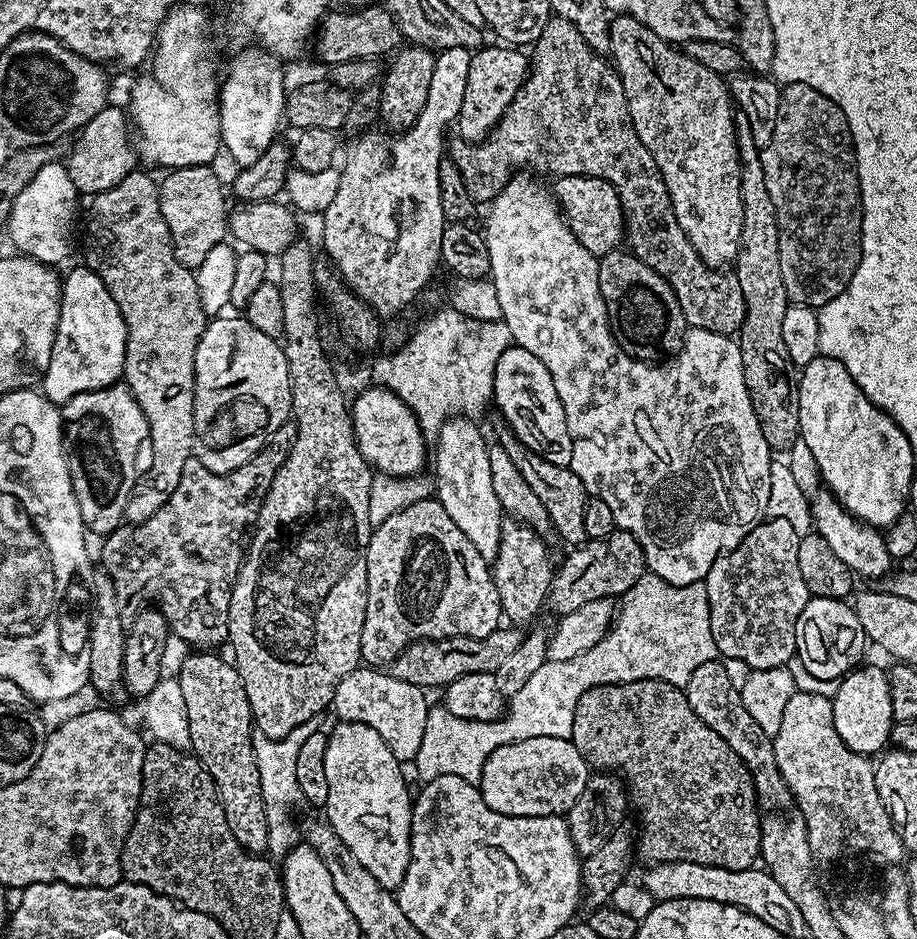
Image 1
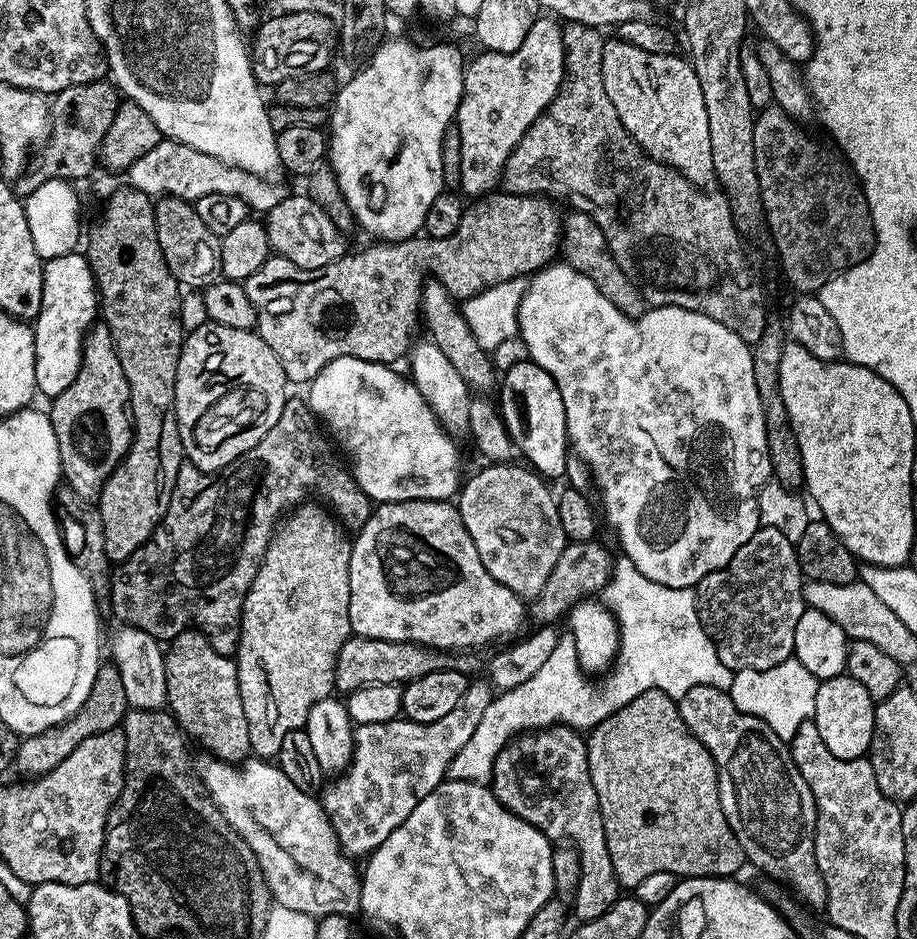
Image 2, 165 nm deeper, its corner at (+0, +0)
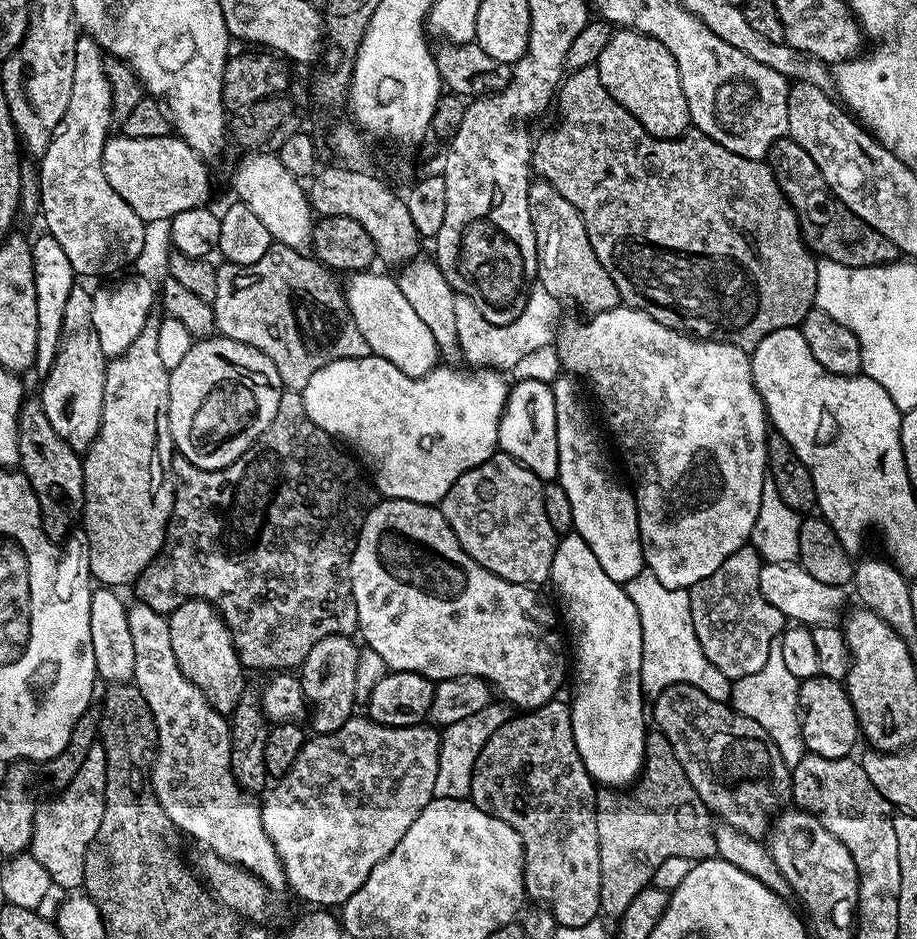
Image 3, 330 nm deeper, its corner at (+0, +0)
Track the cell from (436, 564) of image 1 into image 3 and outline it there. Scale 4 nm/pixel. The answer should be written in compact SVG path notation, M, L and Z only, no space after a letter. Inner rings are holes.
M387 498L373 504L368 512L368 517L364 519L364 525L360 528L360 537L356 540L356 549L352 551L352 565L348 567L348 577L352 580L352 593L358 610L359 635L364 635L364 640L368 643L365 645L374 654L378 654L378 658L382 658L382 662L386 662L391 671L422 674L426 679L433 682L458 678L459 676L477 676L485 680L487 684L492 685L499 695L501 692L505 696L503 699L513 709L516 707L516 710L531 710L549 704L559 693L556 691L563 686L564 675L567 672L569 675L570 660L569 657L568 660L564 657L566 636L558 623L557 609L553 605L552 609L536 593L539 591L535 587L526 584L511 584L508 580L498 578L478 562L474 562L474 558L470 558L470 554L466 554L466 550L462 550L454 530L450 530L450 522L446 522L446 518L437 505L423 504L413 500L389 500Z

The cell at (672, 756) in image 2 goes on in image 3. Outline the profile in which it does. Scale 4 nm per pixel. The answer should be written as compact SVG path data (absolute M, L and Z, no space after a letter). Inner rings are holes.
M652 730L644 738L644 766L638 779L627 790L613 790L601 787L596 794L596 821L598 822L598 842L600 843L600 869L602 870L602 890L600 891L600 911L606 917L619 918L626 906L634 902L634 897L652 883L654 870L666 862L666 858L690 858L693 862L710 860L717 855L715 848L714 817L698 798L698 790L690 786L674 746L659 730Z

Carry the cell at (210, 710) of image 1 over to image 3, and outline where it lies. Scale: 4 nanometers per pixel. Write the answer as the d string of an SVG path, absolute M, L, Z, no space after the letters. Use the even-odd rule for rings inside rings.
M205 600L182 602L174 611L167 613L167 617L170 646L174 650L174 658L178 658L182 674L202 690L211 708L222 714L231 714L244 697L246 669L240 665L232 635L224 625L224 619L215 606Z

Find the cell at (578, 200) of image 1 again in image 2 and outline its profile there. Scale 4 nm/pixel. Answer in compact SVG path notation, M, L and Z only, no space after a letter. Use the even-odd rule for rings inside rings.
M489 194L481 196L475 202L469 203L465 207L462 218L458 222L458 230L446 238L434 238L433 236L425 235L423 237L424 240L413 238L399 242L372 242L372 245L365 252L356 252L353 256L352 253L345 254L338 262L334 262L330 266L322 266L318 270L302 270L302 266L294 266L294 262L290 262L286 258L275 254L269 255L265 264L249 280L243 281L243 285L246 294L250 298L250 302L256 308L255 331L259 332L260 337L266 342L266 346L270 346L270 350L274 350L274 354L278 354L278 358L282 362L282 370L286 374L289 385L307 385L327 364L334 362L334 358L349 356L350 358L358 358L366 362L387 364L389 366L395 365L397 363L395 360L400 360L403 356L405 359L406 353L413 343L412 331L415 330L416 324L418 328L418 321L421 319L420 287L422 279L420 280L420 275L423 272L429 272L427 275L431 279L438 281L442 286L446 286L446 290L450 293L453 300L463 302L469 300L474 294L478 294L495 284L501 284L507 280L519 280L521 278L531 277L533 274L539 272L540 269L547 268L549 264L553 263L557 259L558 249L562 244L562 212L556 209L559 207L547 196L496 195Z

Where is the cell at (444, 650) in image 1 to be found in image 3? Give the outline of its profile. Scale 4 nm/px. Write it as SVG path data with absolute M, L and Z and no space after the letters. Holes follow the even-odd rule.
M331 636L322 638L310 654L306 654L303 664L298 669L298 679L304 691L305 701L310 705L310 716L312 712L312 732L316 734L327 734L336 732L347 720L353 719L352 707L358 704L356 698L356 667L360 661L361 649L356 648L355 639L352 636Z

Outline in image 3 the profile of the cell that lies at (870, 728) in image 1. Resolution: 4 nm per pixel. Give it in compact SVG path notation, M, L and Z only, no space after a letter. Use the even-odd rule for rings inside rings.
M822 675L801 680L799 711L802 713L800 728L804 746L811 755L835 760L843 760L853 755L852 747L861 731L856 723L856 711L848 697L847 687L841 681Z

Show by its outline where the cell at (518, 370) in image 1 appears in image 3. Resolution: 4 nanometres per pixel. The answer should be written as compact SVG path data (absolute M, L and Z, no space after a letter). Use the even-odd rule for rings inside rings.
M515 381L509 387L508 401L498 426L499 451L526 466L540 480L552 482L559 477L558 470L558 434L554 422L554 394L550 384Z

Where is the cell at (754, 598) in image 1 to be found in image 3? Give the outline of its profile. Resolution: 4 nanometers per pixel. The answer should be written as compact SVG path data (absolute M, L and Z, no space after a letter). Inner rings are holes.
M744 545L728 555L710 578L702 578L688 591L691 618L699 645L706 658L730 681L759 672L766 664L772 639L781 635L786 626L782 612L762 597L763 563L753 546Z

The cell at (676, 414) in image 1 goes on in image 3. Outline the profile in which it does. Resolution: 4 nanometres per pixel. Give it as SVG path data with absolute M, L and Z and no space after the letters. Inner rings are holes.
M621 306L611 308L609 312L598 312L587 317L585 324L568 320L558 328L558 358L560 367L565 373L579 378L585 385L592 387L596 400L600 403L600 412L612 431L618 447L624 451L624 464L632 475L636 509L638 510L638 530L644 551L644 562L647 571L652 573L662 586L667 588L690 589L702 578L710 578L728 555L734 554L740 547L747 545L758 518L759 504L762 502L763 482L768 471L768 437L770 425L764 414L764 403L752 381L752 361L749 353L733 344L723 344L713 340L698 340L687 332L676 332L673 328L662 326L650 314L637 308Z

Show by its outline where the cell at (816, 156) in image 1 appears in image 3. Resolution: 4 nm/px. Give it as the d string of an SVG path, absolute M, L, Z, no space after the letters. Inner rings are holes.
M785 138L774 142L774 146L768 151L766 163L771 166L782 194L786 194L790 206L796 212L798 226L800 227L804 243L808 245L808 249L817 257L833 260L847 268L869 268L879 264L890 264L897 259L898 253L894 242L890 242L890 238L878 234L878 230L874 230L874 226L862 222L862 218L858 218L858 214L854 214L854 210L847 208L829 190L828 183L822 178L818 166L814 166L814 158L810 158L810 154L806 154L806 150L802 150L802 146L798 146L796 140Z

